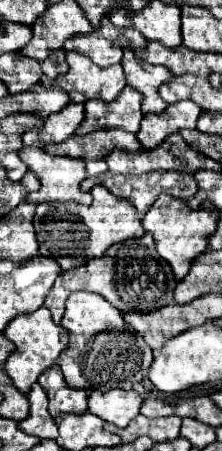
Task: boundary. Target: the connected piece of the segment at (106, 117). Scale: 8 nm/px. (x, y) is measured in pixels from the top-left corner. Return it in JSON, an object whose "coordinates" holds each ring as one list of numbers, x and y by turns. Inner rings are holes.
{"coordinates":[[126,87,118,101,110,105,102,105,102,101,88,101,86,105,86,121,78,127,78,135,88,135,98,129,124,129,130,133,138,133,142,113,142,93]]}

